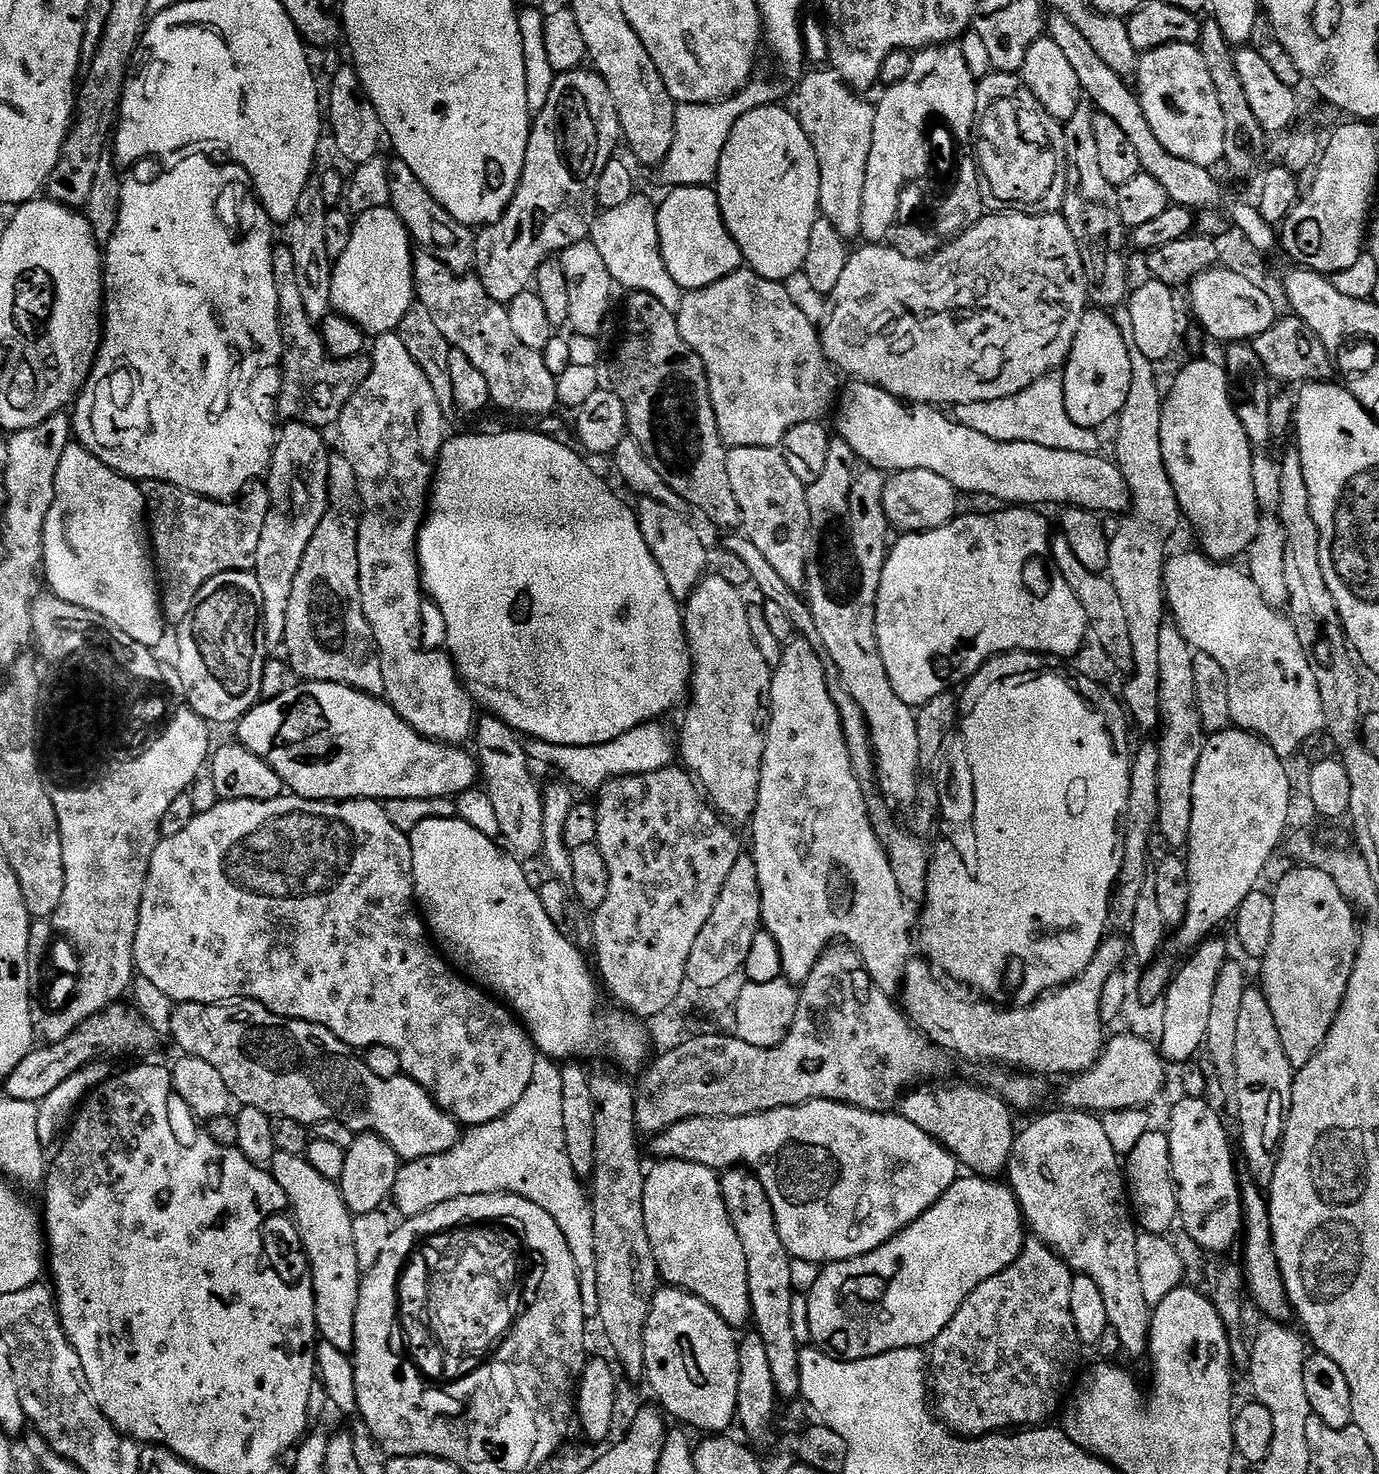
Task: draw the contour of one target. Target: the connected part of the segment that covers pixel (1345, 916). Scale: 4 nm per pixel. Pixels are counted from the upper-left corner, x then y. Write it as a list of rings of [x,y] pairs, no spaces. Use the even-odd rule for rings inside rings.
[[[1307,866],[1293,867],[1286,873],[1275,886],[1271,898],[1274,902],[1274,938],[1270,938],[1270,950],[1266,950],[1262,958],[1262,991],[1274,1013],[1282,1050],[1286,1050],[1286,1058],[1290,1058],[1293,1069],[1299,1070],[1314,1058],[1322,1042],[1326,1042],[1326,1034],[1330,1034],[1330,1026],[1334,1026],[1334,1018],[1346,998],[1346,986],[1350,986],[1350,974],[1360,945],[1357,913],[1330,874]]]

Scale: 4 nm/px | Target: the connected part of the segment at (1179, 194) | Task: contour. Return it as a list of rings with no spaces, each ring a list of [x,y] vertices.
[[[1049,11],[1046,16],[1046,36],[1053,40],[1055,44],[1066,54],[1066,59],[1070,61],[1070,66],[1074,69],[1074,74],[1078,74],[1081,93],[1094,105],[1099,115],[1106,118],[1114,118],[1118,126],[1122,126],[1122,131],[1126,138],[1130,138],[1130,143],[1134,146],[1134,151],[1138,154],[1140,171],[1150,174],[1150,178],[1155,178],[1166,190],[1169,201],[1183,208],[1193,210],[1208,210],[1211,204],[1216,204],[1224,196],[1224,188],[1220,185],[1220,180],[1215,176],[1212,168],[1203,168],[1194,162],[1186,162],[1186,158],[1178,158],[1178,154],[1170,154],[1162,142],[1158,142],[1154,130],[1150,130],[1150,122],[1146,122],[1146,114],[1140,105],[1140,97],[1135,91],[1128,89],[1129,81],[1123,76],[1114,74],[1106,62],[1102,62],[1102,57],[1090,47],[1090,42],[1066,18],[1066,14]]]

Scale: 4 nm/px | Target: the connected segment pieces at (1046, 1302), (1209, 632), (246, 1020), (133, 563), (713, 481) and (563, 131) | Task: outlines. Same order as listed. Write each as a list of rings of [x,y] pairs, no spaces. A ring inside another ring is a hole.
[[[1035,1238],[1025,1239],[1020,1257],[1006,1270],[994,1274],[994,1278],[986,1278],[986,1282],[979,1284],[962,1302],[958,1314],[954,1314],[954,1318],[950,1318],[946,1330],[942,1330],[942,1334],[938,1334],[938,1338],[932,1341],[930,1345],[930,1396],[934,1401],[934,1411],[937,1417],[943,1420],[956,1435],[975,1438],[1004,1434],[1009,1430],[1027,1430],[1033,1426],[1047,1425],[1051,1421],[1048,1419],[1056,1411],[1056,1415],[1061,1411],[1066,1400],[1066,1393],[1073,1383],[1072,1371],[1079,1366],[1080,1351],[1082,1351],[1078,1330],[1074,1326],[1074,1314],[1070,1314],[1070,1286],[1073,1275],[1072,1269],[1051,1248],[1047,1248],[1043,1242]]]
[[[1203,551],[1184,552],[1167,561],[1164,566],[1164,594],[1166,608],[1188,645],[1196,652],[1205,652],[1226,670],[1230,686],[1230,718],[1237,729],[1260,736],[1280,757],[1299,753],[1307,740],[1325,731],[1322,698],[1318,698],[1318,682],[1310,662],[1298,642],[1287,615],[1269,606],[1258,586],[1243,567],[1232,568],[1231,563],[1209,560]]]
[[[234,1000],[223,1004],[176,1004],[172,1012],[172,1036],[176,1039],[176,1044],[181,1048],[184,1056],[193,1056],[210,1062],[218,1074],[222,1074],[222,1082],[226,1082],[226,1086],[230,1090],[233,1101],[237,1105],[245,1108],[253,1108],[254,1110],[262,1110],[267,1116],[281,1120],[282,1118],[290,1118],[294,1122],[305,1126],[311,1126],[318,1122],[330,1122],[337,1120],[346,1126],[350,1126],[350,1130],[357,1134],[375,1134],[381,1136],[382,1139],[396,1151],[401,1161],[421,1160],[422,1158],[430,1158],[436,1154],[442,1154],[446,1150],[453,1148],[462,1135],[462,1128],[459,1123],[452,1117],[449,1112],[439,1108],[432,1095],[422,1086],[418,1086],[418,1082],[414,1082],[410,1077],[403,1074],[395,1076],[387,1080],[386,1078],[378,1078],[378,1074],[372,1073],[370,1066],[366,1066],[363,1059],[348,1045],[343,1044],[334,1034],[330,1034],[330,1030],[326,1030],[317,1024],[311,1024],[305,1020],[291,1020],[285,1016],[274,1014],[270,1010],[266,1010],[266,1006],[262,1006],[256,1000]]]
[[[75,442],[69,443],[68,449],[62,454],[62,462],[58,462],[58,474],[54,478],[54,502],[50,506],[50,514],[46,514],[46,526],[44,527],[44,558],[42,561],[43,575],[48,575],[47,587],[60,599],[64,599],[74,606],[84,607],[94,614],[100,614],[108,619],[115,628],[128,634],[130,638],[153,650],[164,640],[164,609],[160,603],[160,590],[158,587],[158,573],[154,563],[154,557],[150,547],[150,528],[146,523],[146,505],[144,495],[137,481],[128,479],[127,476],[118,474],[112,468],[107,468],[94,454],[90,454],[86,449]]]
[[[632,292],[624,304],[624,337],[616,352],[616,384],[614,390],[622,398],[626,410],[627,435],[642,446],[642,454],[658,470],[662,482],[674,490],[693,509],[696,508],[712,524],[720,528],[736,530],[742,524],[742,510],[738,498],[734,498],[734,486],[730,486],[730,474],[726,474],[728,448],[718,434],[718,418],[714,418],[714,406],[710,402],[708,375],[702,366],[702,358],[690,350],[678,330],[676,313],[666,310],[654,294]]]
[[[577,70],[557,75],[550,90],[546,110],[535,113],[532,133],[526,150],[526,166],[522,170],[520,185],[510,206],[498,222],[486,224],[476,232],[476,267],[474,275],[486,286],[486,294],[494,302],[505,306],[518,294],[529,291],[536,279],[536,271],[549,258],[574,246],[574,242],[589,239],[598,215],[596,187],[602,170],[617,155],[616,143],[621,143],[620,115],[610,98],[610,90],[600,73],[595,70]]]

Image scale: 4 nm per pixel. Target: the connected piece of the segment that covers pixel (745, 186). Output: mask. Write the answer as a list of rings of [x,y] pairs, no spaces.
[[[771,106],[751,110],[750,113],[743,114],[737,125],[730,131],[729,141],[726,142],[725,149],[722,150],[721,164],[718,166],[714,191],[716,197],[720,200],[720,209],[722,210],[722,218],[726,222],[726,230],[730,230],[738,250],[744,256],[744,264],[751,271],[756,272],[762,278],[785,282],[795,272],[803,269],[810,245],[810,230],[813,229],[816,220],[820,216],[820,175],[818,174],[818,158],[814,154],[814,146],[810,146],[810,138],[806,138],[806,130],[802,130],[802,126],[797,122],[795,111],[788,109],[787,112],[784,106]]]

